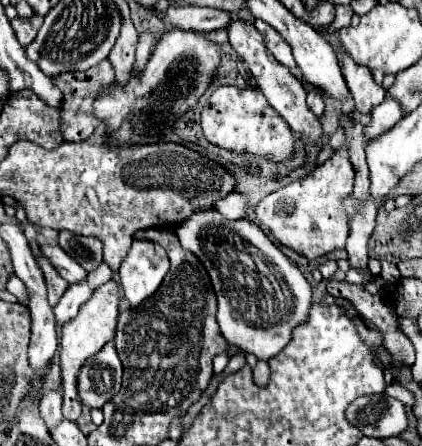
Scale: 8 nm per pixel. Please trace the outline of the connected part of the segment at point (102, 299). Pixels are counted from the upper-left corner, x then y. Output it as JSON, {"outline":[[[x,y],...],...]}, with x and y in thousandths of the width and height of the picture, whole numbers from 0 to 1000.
{"outline":[[[263,626],[239,639],[220,666],[187,693],[182,711],[149,729],[145,751],[145,841],[149,841],[149,935],[178,944],[192,930],[192,899],[182,890],[182,836],[201,805],[225,796],[254,765],[273,756],[273,729],[282,711],[282,639]]]}

